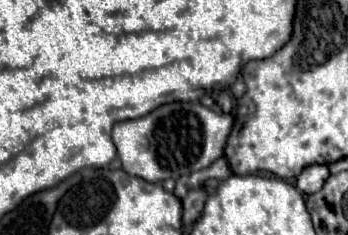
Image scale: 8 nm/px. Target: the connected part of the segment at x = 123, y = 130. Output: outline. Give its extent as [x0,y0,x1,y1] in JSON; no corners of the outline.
[112,102,232,182]

